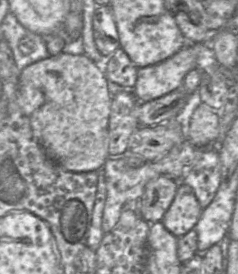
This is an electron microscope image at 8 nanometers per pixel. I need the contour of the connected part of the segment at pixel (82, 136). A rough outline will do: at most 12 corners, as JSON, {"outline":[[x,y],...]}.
{"outline":[[80,51],[18,76],[16,101],[49,158],[97,171],[112,94]]}

